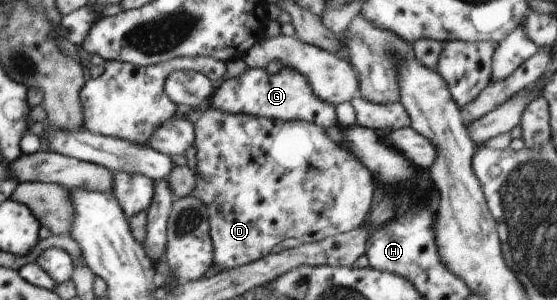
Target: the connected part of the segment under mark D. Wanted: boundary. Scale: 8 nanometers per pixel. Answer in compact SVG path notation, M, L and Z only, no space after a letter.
M210 107L194 121L196 153L196 186L190 196L198 198L208 210L209 234L213 243L213 265L225 270L237 268L253 261L262 259L270 254L272 247L292 237L300 244L317 242L327 237L343 234L366 223L369 213L372 210L374 199L375 181L372 174L362 165L348 150L344 149L338 142L332 141L326 134L326 130L315 123L302 120L275 120L249 116L246 114L231 114Z

